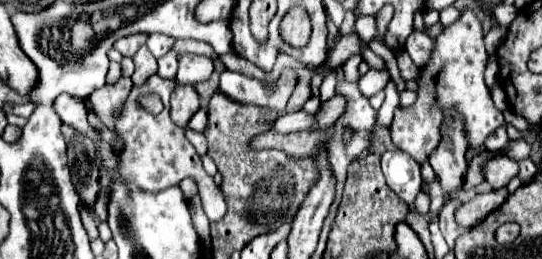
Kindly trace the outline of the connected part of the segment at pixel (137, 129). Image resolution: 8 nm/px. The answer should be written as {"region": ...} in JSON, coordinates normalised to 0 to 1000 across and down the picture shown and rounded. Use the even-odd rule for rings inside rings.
{"region":[[[284,286],[262,332],[244,332],[236,378],[229,386],[229,417],[210,440],[210,517],[229,548],[229,571],[221,595],[225,672],[232,687],[240,687],[244,703],[251,703],[258,726],[277,734],[277,741],[295,741],[310,718],[328,710],[339,687],[358,687],[365,710],[365,749],[373,764],[373,795],[376,795],[384,849],[402,857],[417,826],[413,757],[410,757],[406,726],[395,710],[391,680],[384,680],[380,656],[373,649],[369,602],[351,564],[351,548],[339,533],[339,502],[328,494],[314,463],[314,440],[310,440],[314,432],[314,371],[325,332],[328,332],[325,301],[295,301],[292,286]],[[266,347],[292,347],[292,371],[303,394],[303,425],[292,448],[280,448],[255,409],[251,378]]]}

